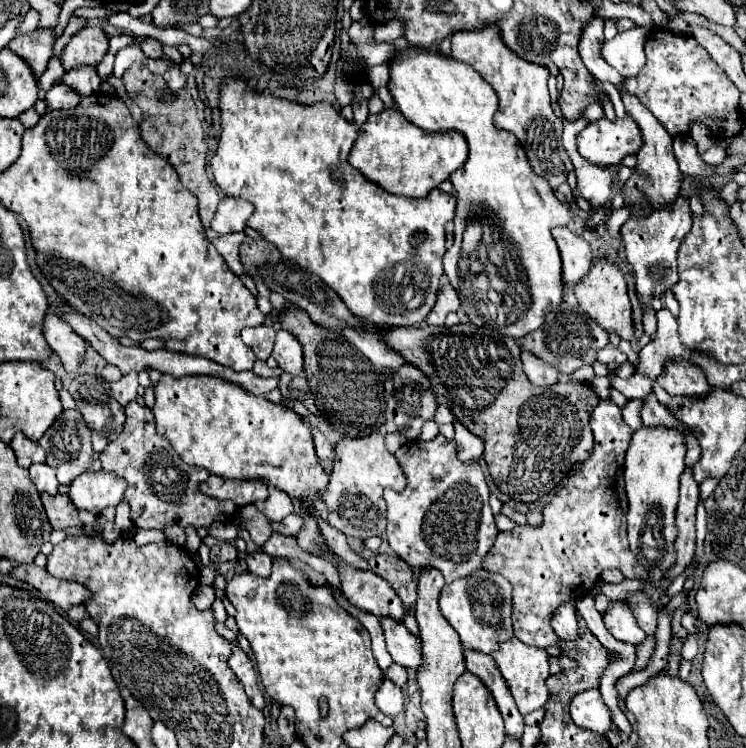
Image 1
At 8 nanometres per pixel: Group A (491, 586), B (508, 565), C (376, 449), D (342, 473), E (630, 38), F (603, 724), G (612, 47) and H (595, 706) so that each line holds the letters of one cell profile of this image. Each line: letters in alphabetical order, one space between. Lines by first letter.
A
B
C D
E G
F H

